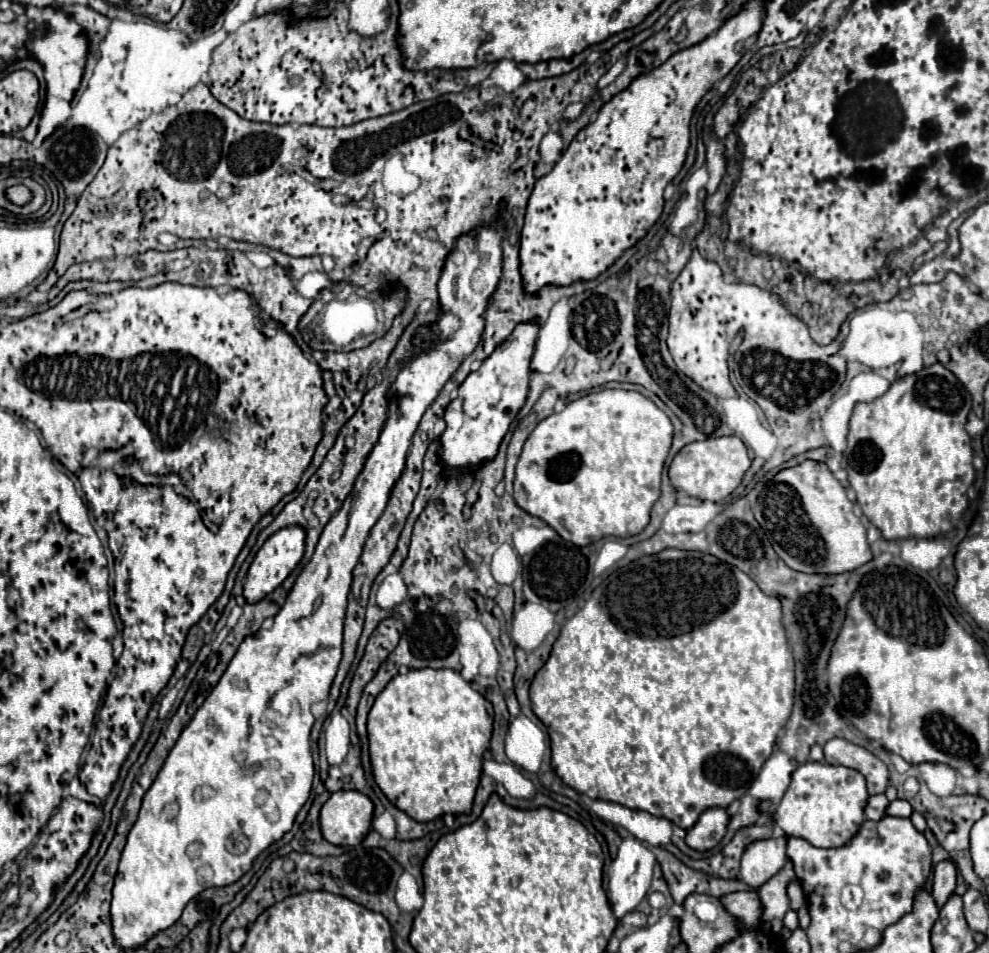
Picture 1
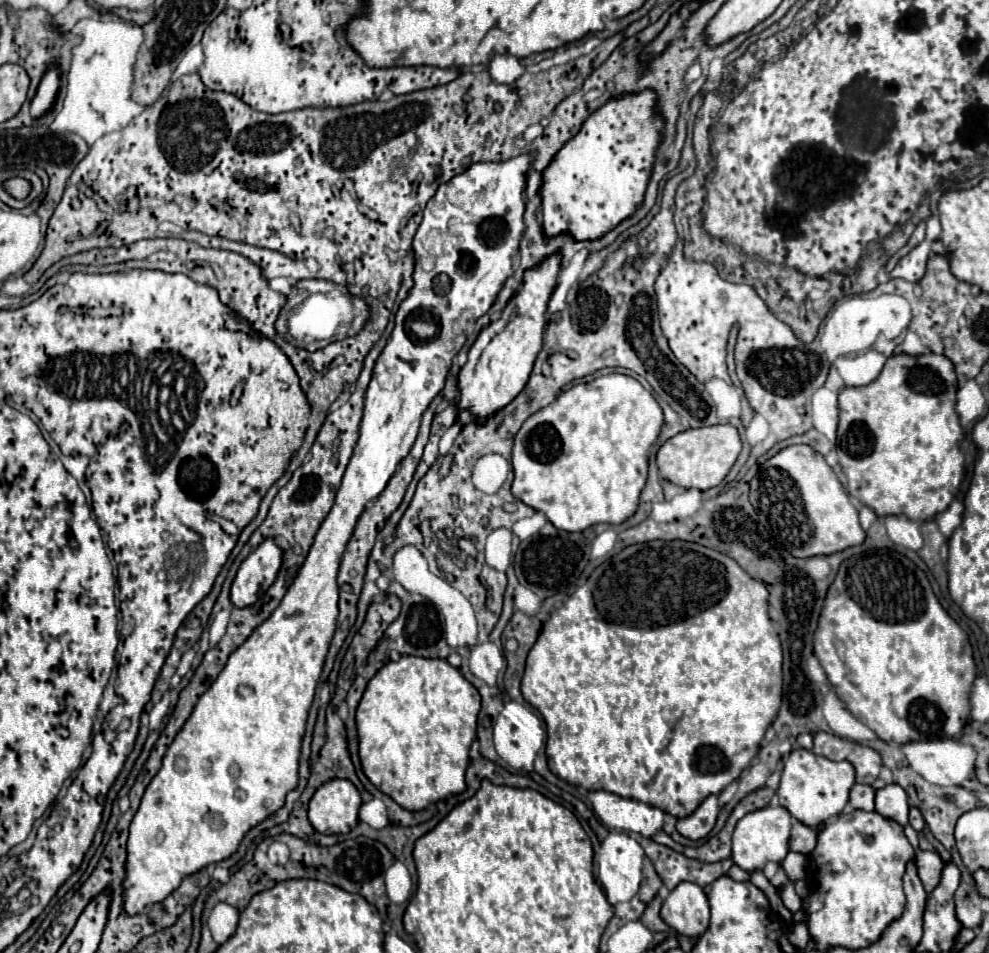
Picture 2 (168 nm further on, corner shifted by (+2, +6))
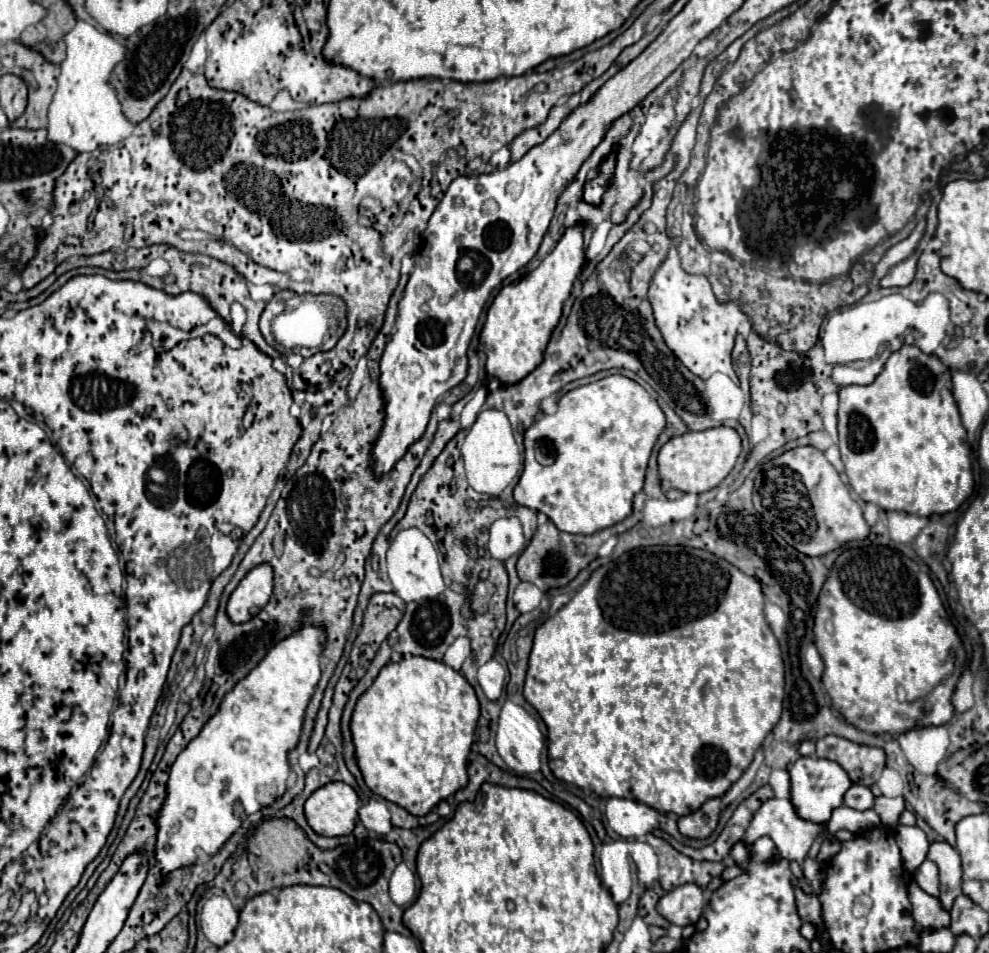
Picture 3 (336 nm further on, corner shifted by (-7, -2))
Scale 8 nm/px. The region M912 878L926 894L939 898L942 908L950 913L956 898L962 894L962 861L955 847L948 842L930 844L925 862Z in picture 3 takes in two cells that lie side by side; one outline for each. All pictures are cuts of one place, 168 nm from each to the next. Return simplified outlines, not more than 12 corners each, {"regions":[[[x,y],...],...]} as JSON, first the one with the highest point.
{"regions":[[[948,842],[930,844],[939,900],[950,913],[962,894],[962,861]],[[925,860],[912,878],[926,894],[939,898],[940,873]]]}

